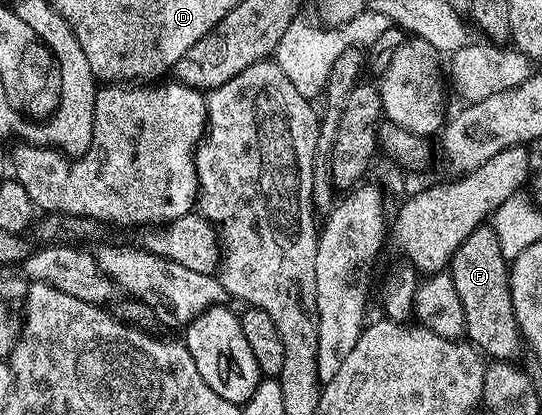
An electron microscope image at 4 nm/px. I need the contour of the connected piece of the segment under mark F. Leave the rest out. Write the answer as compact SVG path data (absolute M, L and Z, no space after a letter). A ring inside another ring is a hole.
M479 227L472 231L472 235L468 235L468 239L464 239L464 243L460 243L454 252L454 260L450 262L448 272L464 307L465 336L487 358L513 362L514 356L524 349L524 338L518 331L512 307L508 260L501 251L496 231L491 227Z

